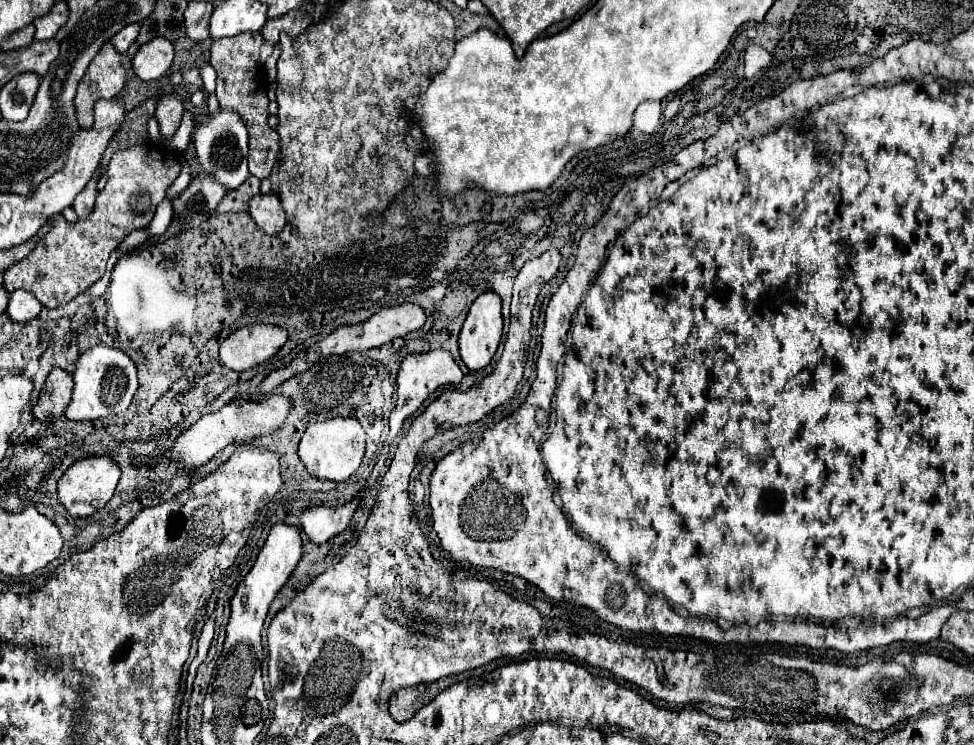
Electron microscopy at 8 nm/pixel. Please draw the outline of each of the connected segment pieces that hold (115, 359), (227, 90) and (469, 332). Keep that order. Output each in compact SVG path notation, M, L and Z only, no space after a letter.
M94 345L88 351L84 351L82 357L76 361L74 393L64 415L72 421L94 421L100 417L122 413L128 409L136 389L138 389L138 377L134 361L122 349Z
M238 33L234 37L224 37L212 43L210 47L210 63L216 69L216 97L222 107L230 107L238 111L246 123L246 129L250 133L250 153L248 153L248 165L250 173L258 179L270 177L272 165L278 159L278 133L268 125L268 97L266 97L266 85L260 79L258 71L262 69L260 63L260 47L264 39L260 33Z
M494 291L482 293L470 307L460 331L460 357L470 371L484 369L502 337L500 297Z

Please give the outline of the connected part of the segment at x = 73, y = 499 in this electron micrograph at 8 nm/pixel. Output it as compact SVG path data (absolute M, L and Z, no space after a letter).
M106 455L84 457L72 463L66 469L66 473L58 479L58 499L72 517L88 517L94 511L102 509L102 505L106 505L112 499L118 479L120 479L120 467L116 465L114 459Z

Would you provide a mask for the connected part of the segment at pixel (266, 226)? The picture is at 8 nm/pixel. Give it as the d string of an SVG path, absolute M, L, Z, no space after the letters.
M268 193L268 195L254 195L248 201L248 213L250 217L256 221L256 225L266 233L266 235L276 235L282 231L282 227L286 225L286 213L280 205L278 195Z

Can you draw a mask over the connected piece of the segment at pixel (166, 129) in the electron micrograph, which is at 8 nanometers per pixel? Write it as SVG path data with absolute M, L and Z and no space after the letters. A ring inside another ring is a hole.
M168 93L160 99L156 107L156 119L160 125L162 139L170 139L178 131L182 115L184 115L184 103L176 93Z

